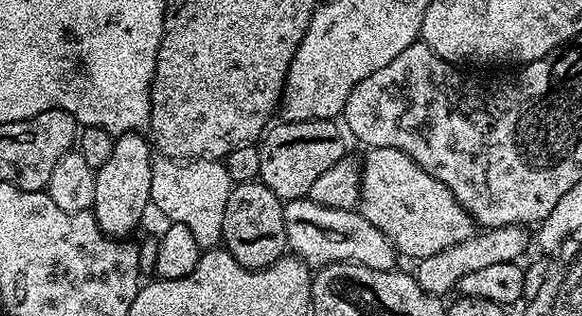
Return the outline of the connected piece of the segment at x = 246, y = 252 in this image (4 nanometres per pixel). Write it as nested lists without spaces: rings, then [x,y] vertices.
[[[258,179],[233,184],[230,199],[226,199],[226,215],[222,215],[222,241],[242,267],[264,269],[274,264],[288,249],[284,202]]]

